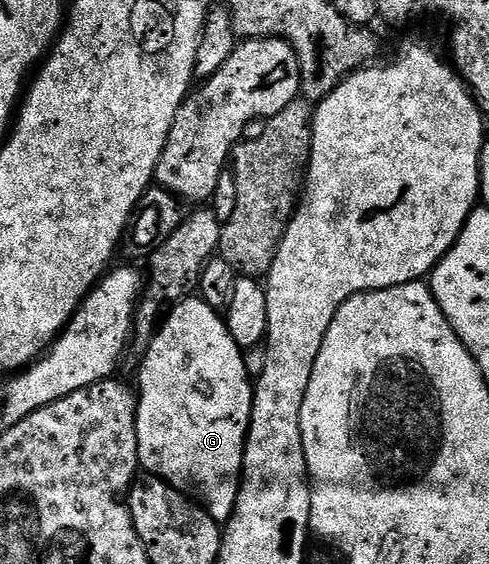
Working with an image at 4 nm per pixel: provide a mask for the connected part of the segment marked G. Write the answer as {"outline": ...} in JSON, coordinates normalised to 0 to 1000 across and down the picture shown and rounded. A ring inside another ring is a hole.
{"outline":[[[387,525],[364,534],[348,548],[327,573],[325,583],[315,590],[303,621],[297,622],[288,642],[288,691],[280,699],[280,778],[284,780],[284,809],[280,810],[286,832],[301,840],[313,840],[352,858],[358,867],[393,883],[405,897],[411,897],[448,929],[466,926],[476,913],[476,902],[485,892],[485,869],[493,862],[493,824],[501,807],[501,777],[509,770],[509,748],[517,741],[517,688],[519,679],[509,677],[509,656],[501,651],[503,629],[472,603],[472,589],[460,580],[460,566],[446,551],[434,550],[407,525]]]}

